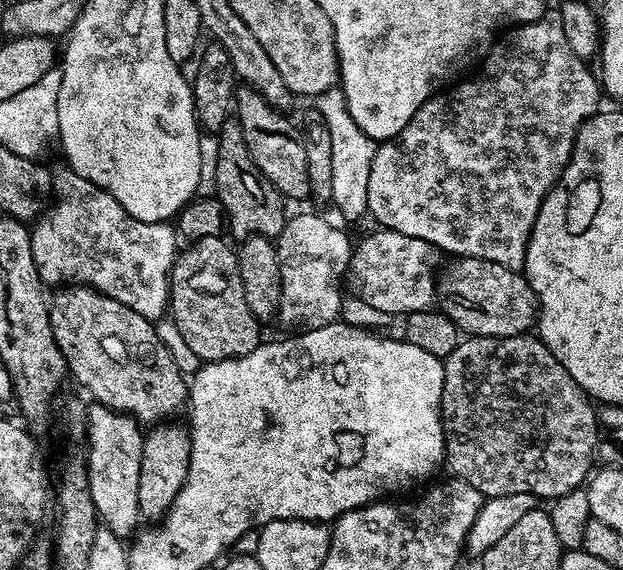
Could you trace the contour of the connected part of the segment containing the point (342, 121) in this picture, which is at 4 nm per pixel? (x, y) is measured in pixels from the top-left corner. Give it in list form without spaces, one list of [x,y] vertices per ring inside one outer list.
[[[342,89],[327,90],[319,98],[317,109],[327,125],[331,151],[333,152],[333,192],[331,202],[349,221],[355,222],[359,217],[367,214],[367,193],[369,192],[369,172],[373,168],[373,156],[377,149],[377,143],[349,116],[347,101],[343,99]]]

